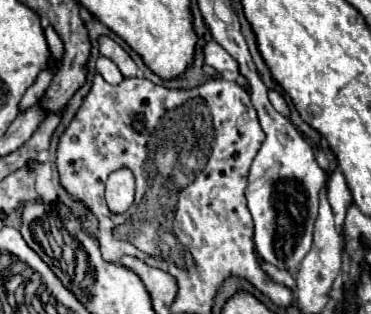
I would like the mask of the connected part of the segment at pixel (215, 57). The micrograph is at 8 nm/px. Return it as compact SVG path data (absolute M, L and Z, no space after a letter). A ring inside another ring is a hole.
M210 41L204 49L204 57L206 57L206 63L212 65L216 71L220 71L222 75L234 75L238 71L238 63L216 43L216 41Z

